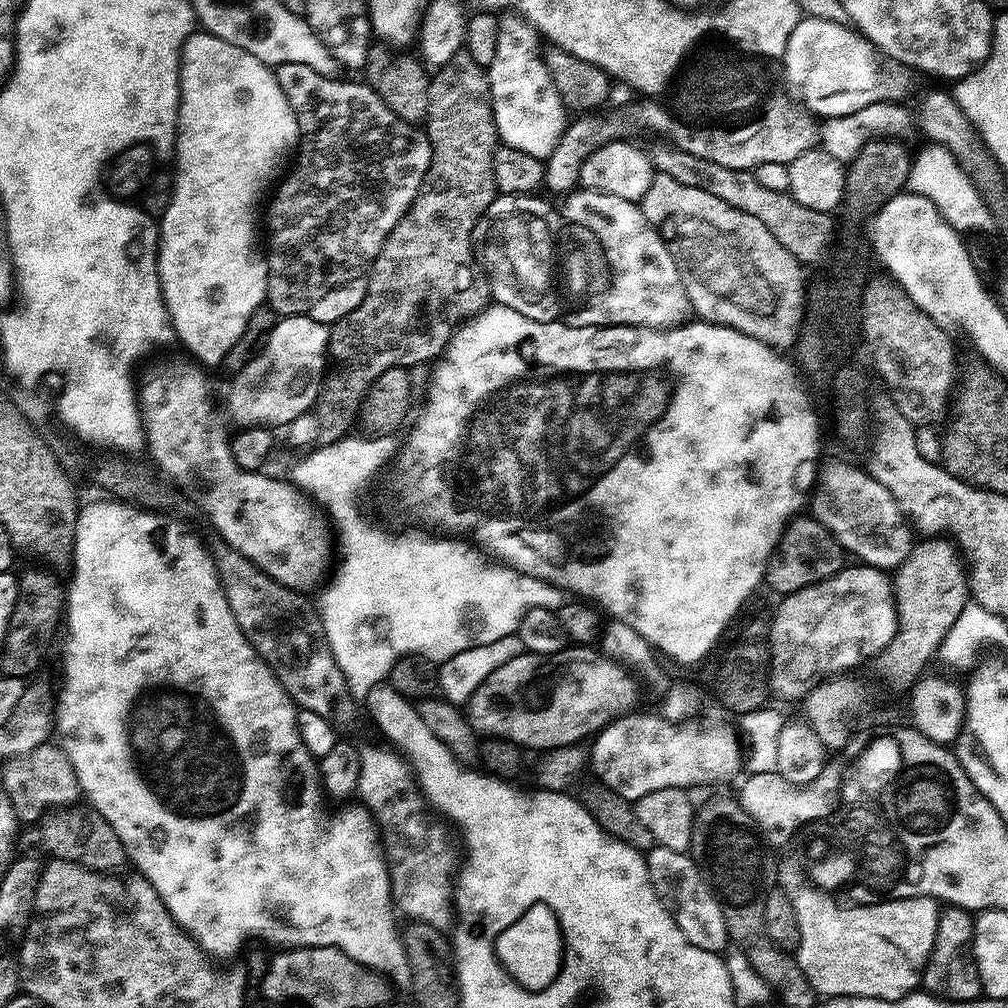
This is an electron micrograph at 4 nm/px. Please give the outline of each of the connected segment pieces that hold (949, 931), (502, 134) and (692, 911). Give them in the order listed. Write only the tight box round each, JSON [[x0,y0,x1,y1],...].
[[922,906,981,1002],[486,14,566,160],[646,846,730,954]]

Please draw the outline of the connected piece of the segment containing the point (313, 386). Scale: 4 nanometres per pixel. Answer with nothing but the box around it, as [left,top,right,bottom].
[228,316,329,429]

